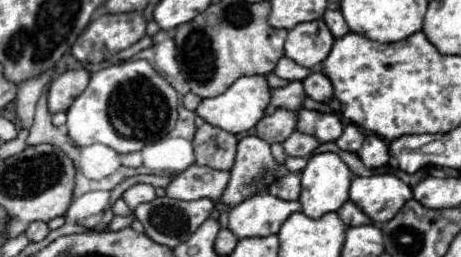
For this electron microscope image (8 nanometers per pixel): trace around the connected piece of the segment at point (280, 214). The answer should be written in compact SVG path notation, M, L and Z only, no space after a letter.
M255 194L241 204L233 206L229 212L229 230L237 238L261 238L277 234L281 224L293 214L299 212L299 202L289 202L265 194Z

